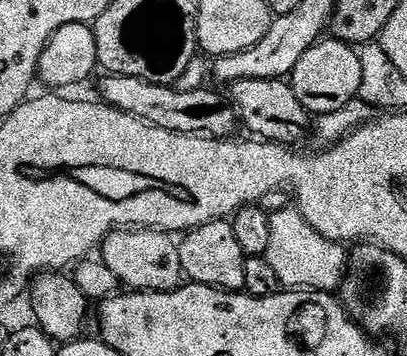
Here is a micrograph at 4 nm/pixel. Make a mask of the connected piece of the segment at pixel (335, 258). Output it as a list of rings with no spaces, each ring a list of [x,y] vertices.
[[[294,206],[282,208],[279,212],[271,211],[270,225],[272,235],[265,257],[276,278],[280,278],[283,289],[331,294],[341,289],[342,278],[346,275],[348,252],[342,249],[345,247],[339,241],[324,238],[324,234],[316,231]]]

